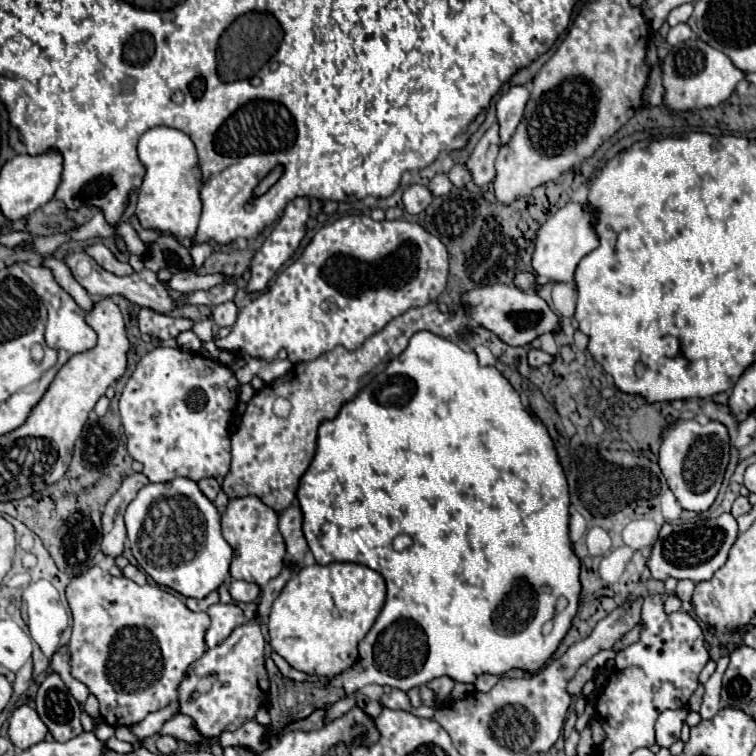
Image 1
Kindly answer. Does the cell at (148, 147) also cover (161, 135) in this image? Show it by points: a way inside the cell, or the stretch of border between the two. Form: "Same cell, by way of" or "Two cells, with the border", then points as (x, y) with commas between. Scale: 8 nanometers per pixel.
Same cell, by way of (144, 145)

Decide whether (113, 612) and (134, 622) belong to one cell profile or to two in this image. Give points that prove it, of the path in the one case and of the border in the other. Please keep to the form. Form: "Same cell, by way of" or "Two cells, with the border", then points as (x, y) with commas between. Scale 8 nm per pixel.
Same cell, by way of (123, 614)

